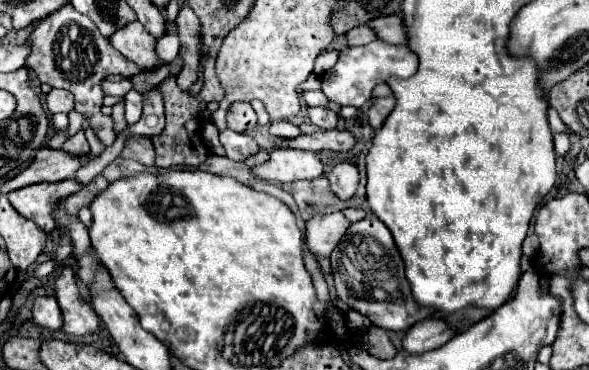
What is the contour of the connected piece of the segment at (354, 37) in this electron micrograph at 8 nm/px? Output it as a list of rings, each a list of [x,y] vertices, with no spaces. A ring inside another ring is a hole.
[[[356,26],[346,34],[346,38],[348,38],[348,46],[364,46],[376,40],[376,32],[372,32],[372,28],[368,26]]]

